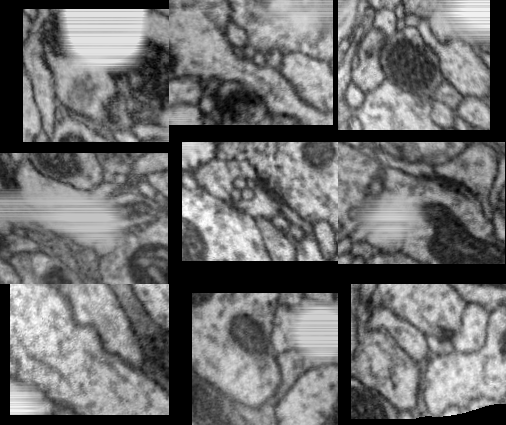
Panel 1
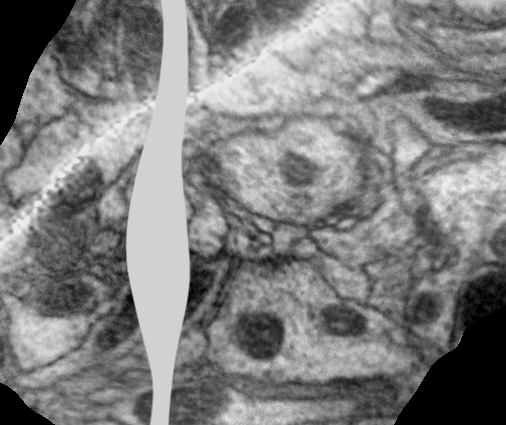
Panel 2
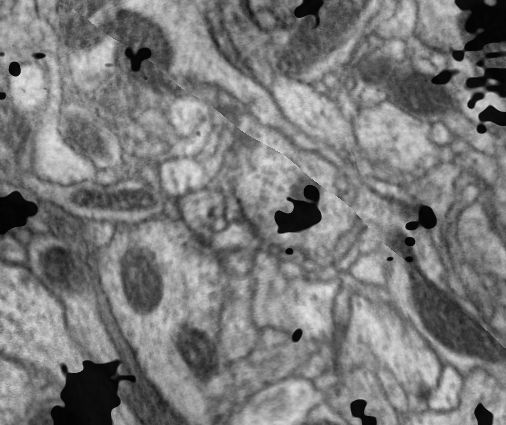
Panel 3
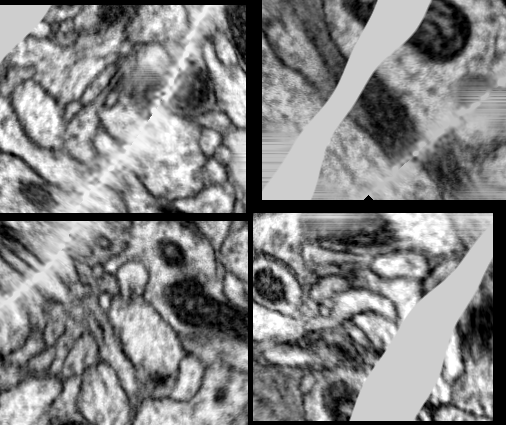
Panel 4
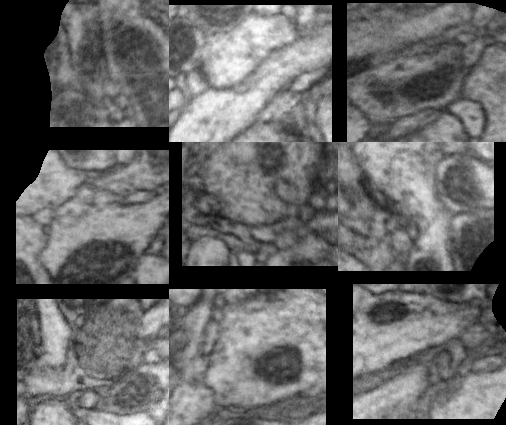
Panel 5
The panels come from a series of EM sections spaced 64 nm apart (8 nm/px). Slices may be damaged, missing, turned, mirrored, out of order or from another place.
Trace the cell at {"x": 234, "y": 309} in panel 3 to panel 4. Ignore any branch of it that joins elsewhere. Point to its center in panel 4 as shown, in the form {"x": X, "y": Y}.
{"x": 13, "y": 331}

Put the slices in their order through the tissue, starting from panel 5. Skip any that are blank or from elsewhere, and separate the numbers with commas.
5, 2, 3, 1, 4

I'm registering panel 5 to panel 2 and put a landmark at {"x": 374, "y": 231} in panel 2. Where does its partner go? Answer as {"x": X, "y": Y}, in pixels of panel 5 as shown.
{"x": 338, "y": 211}

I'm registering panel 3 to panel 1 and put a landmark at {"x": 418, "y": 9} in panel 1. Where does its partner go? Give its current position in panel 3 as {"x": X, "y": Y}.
{"x": 432, "y": 41}

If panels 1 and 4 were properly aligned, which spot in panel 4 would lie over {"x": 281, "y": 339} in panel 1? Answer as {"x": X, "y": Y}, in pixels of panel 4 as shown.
{"x": 10, "y": 335}

